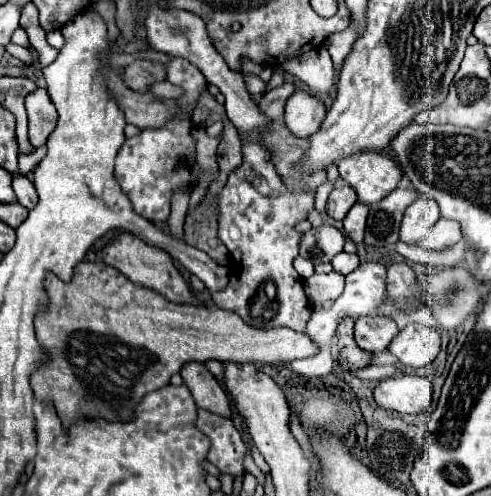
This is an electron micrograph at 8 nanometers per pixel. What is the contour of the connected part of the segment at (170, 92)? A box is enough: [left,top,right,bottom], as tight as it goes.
[149,80,183,98]

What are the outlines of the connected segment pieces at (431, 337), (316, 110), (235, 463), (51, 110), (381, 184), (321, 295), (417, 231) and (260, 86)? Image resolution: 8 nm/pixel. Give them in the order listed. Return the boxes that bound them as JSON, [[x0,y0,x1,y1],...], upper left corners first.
[[389,324,441,368],[285,92,327,138],[197,410,245,476],[25,88,57,148],[337,152,401,206],[303,272,345,304],[401,194,441,244],[245,74,267,94]]

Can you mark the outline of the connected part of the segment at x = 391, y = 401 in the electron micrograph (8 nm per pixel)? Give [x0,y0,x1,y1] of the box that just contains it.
[373,374,431,414]

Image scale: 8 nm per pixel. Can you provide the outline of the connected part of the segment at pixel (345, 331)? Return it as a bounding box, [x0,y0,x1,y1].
[337,318,371,372]

